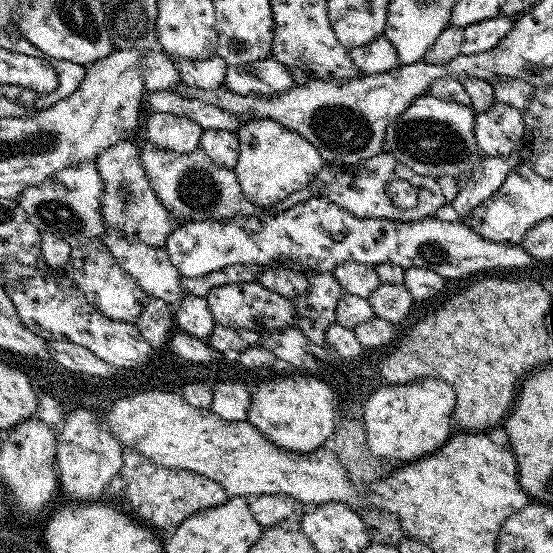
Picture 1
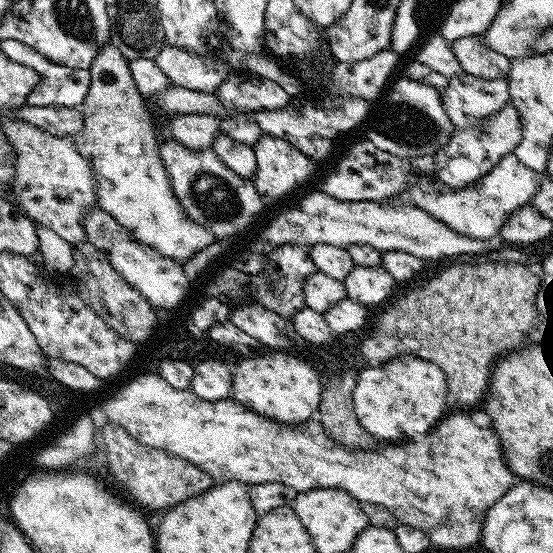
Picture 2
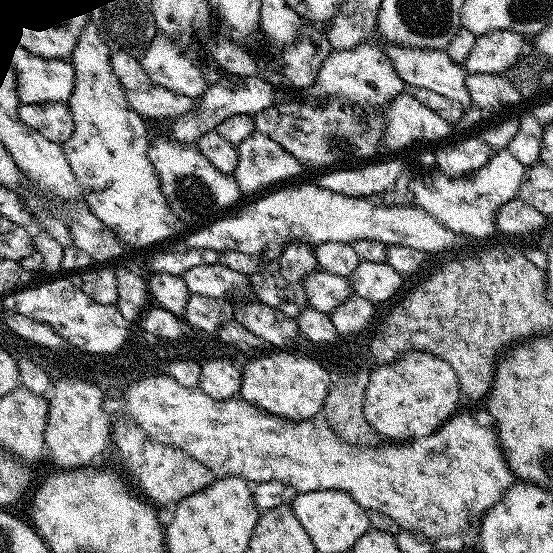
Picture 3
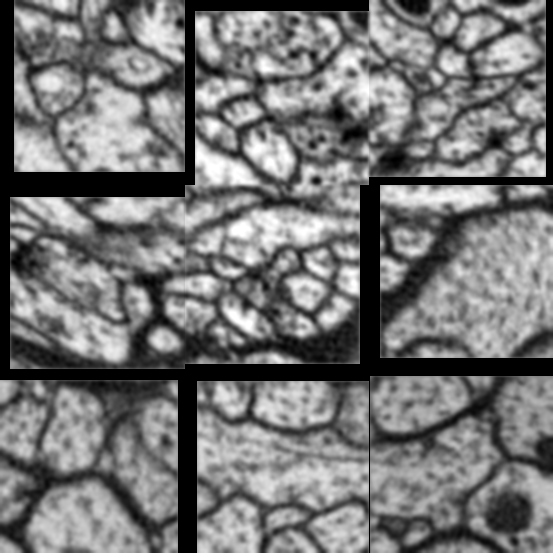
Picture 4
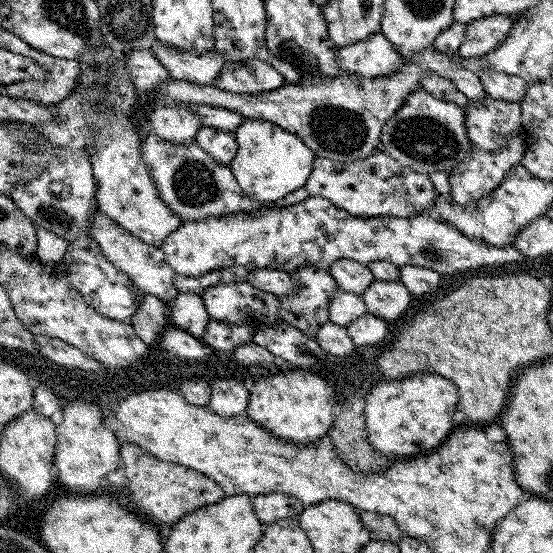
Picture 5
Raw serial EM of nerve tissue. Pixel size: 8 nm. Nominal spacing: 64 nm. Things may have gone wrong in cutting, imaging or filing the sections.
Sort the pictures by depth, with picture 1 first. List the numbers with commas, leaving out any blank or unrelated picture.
1, 5, 2, 3, 4

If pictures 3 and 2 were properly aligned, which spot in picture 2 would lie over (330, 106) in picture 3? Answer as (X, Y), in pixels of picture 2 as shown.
(340, 113)

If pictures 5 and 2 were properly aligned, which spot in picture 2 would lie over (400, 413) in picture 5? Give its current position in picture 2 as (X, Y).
(388, 402)

